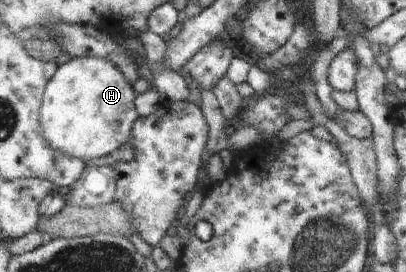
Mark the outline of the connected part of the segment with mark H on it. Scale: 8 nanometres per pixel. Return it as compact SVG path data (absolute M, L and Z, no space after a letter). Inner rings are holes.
M74 57L68 60L58 66L54 76L46 83L40 107L40 132L45 143L63 155L79 158L86 165L93 158L111 155L128 140L134 121L139 117L134 107L139 89L105 58Z

